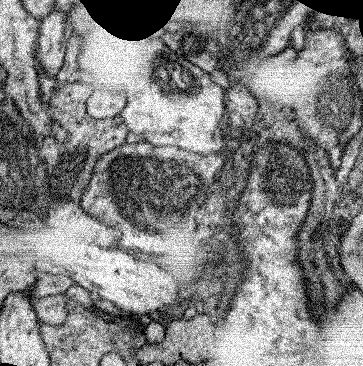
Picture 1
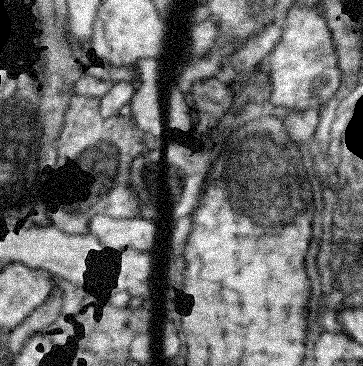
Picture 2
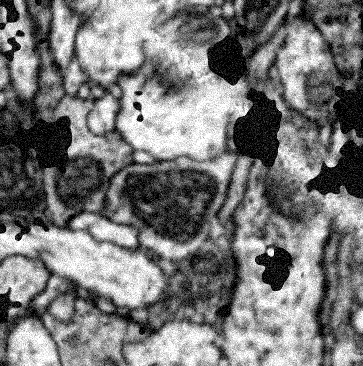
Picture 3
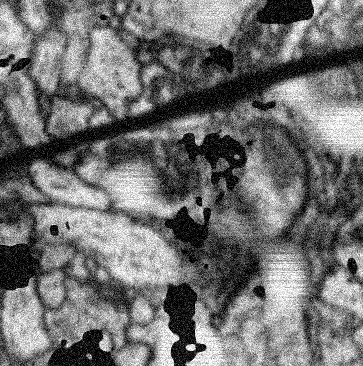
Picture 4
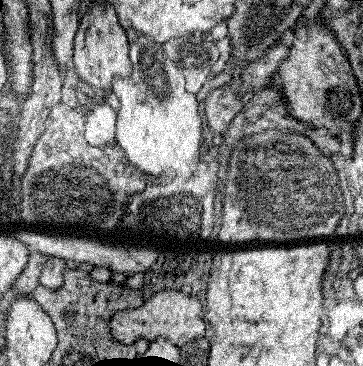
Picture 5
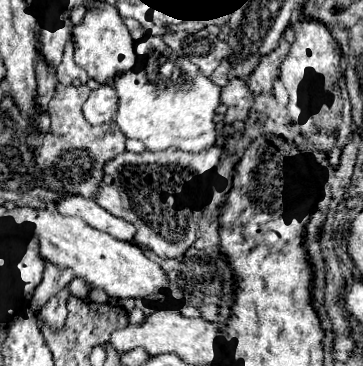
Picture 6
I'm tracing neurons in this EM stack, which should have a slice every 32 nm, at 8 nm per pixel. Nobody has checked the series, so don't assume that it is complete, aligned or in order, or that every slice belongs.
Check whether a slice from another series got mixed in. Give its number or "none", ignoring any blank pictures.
none

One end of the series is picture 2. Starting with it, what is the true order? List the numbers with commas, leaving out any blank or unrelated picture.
2, 5, 3, 6, 1, 4

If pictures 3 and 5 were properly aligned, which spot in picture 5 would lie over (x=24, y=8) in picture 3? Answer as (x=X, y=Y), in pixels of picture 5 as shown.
(x=26, y=11)

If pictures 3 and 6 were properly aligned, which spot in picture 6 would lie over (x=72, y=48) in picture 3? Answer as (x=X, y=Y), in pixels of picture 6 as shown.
(x=67, y=40)

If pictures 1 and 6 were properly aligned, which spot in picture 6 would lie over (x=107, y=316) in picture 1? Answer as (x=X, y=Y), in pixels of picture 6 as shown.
(x=98, y=306)

